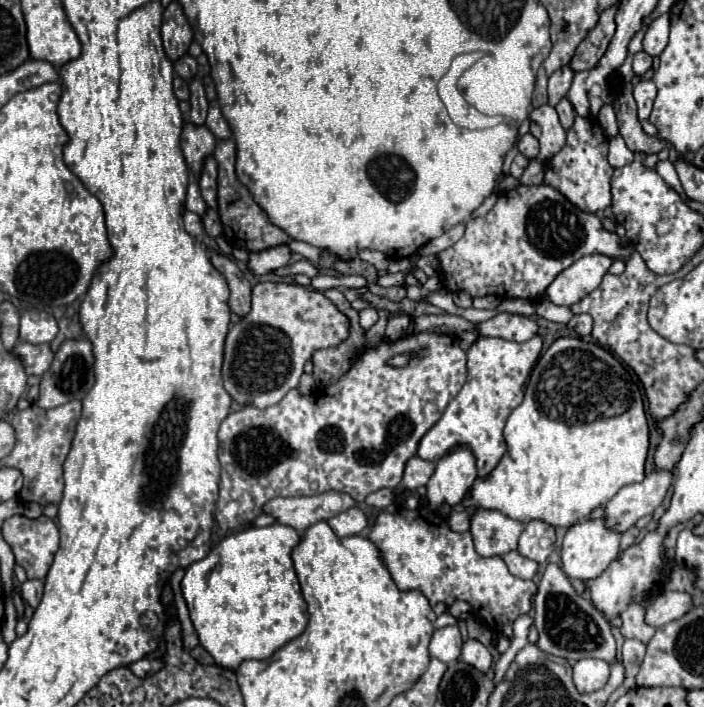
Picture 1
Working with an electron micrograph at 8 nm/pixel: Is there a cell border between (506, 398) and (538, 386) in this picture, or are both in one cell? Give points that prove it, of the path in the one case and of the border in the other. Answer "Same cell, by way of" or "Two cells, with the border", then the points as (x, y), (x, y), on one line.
Two cells, with the border (505, 438), (504, 428), (507, 419), (513, 412), (513, 409), (516, 409), (523, 402), (524, 386), (526, 386), (531, 371), (542, 353)

